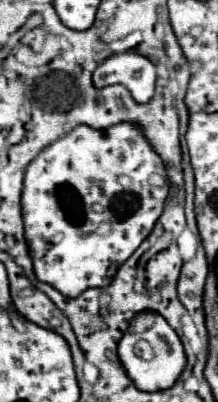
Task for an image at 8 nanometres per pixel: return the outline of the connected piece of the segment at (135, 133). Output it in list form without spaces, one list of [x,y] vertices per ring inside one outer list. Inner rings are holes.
[[[129,122],[96,130],[88,124],[78,124],[66,136],[46,146],[24,172],[22,188],[22,220],[24,238],[30,248],[34,274],[40,282],[54,286],[68,298],[80,296],[86,288],[100,288],[112,282],[120,264],[124,264],[136,248],[148,238],[156,220],[164,210],[168,196],[168,176],[160,156],[152,150],[139,127]],[[148,186],[152,210],[148,210]],[[92,204],[102,204],[102,212],[92,210]],[[108,222],[112,226],[108,236],[98,234],[98,226]],[[108,270],[108,278],[106,278]]]

